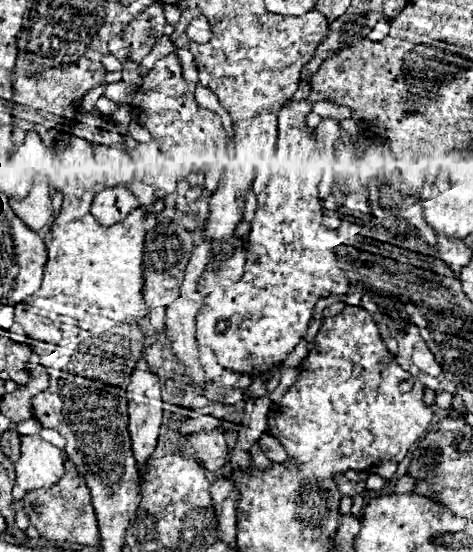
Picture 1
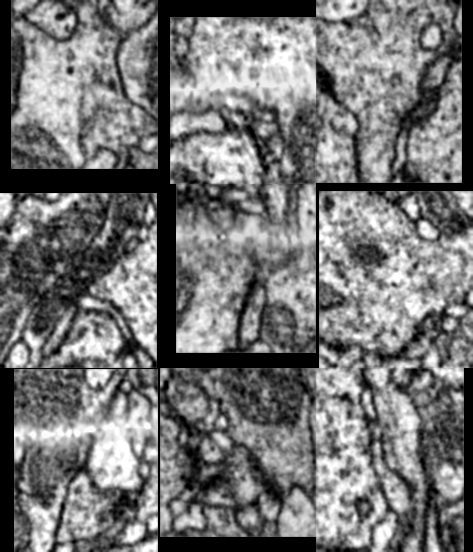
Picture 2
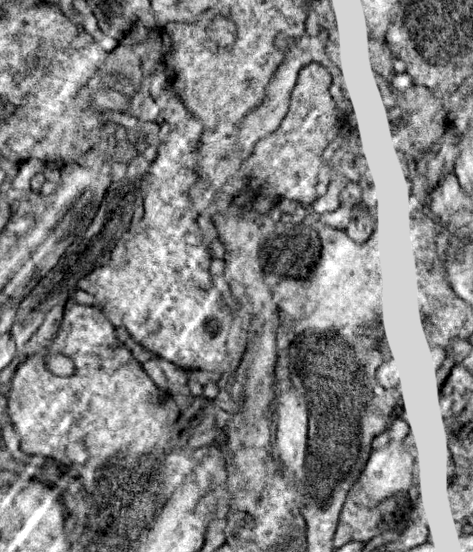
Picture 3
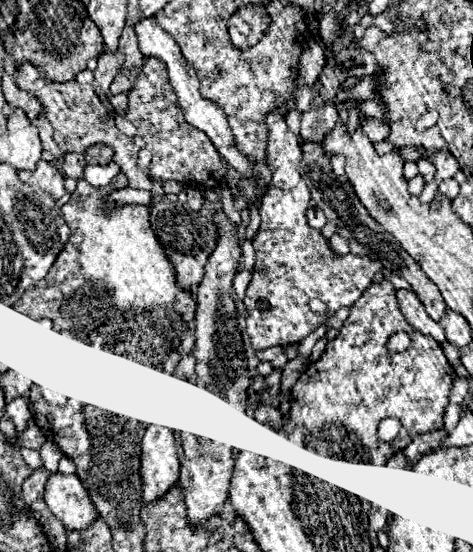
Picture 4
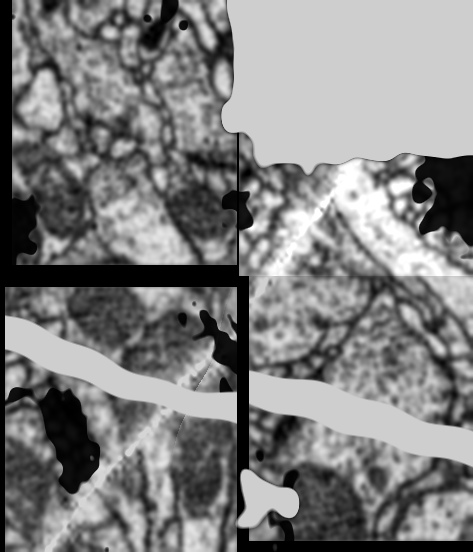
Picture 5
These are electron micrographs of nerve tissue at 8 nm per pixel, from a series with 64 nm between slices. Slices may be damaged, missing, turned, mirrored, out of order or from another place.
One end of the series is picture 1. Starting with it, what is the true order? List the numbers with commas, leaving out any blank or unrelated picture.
1, 2, 3, 4, 5

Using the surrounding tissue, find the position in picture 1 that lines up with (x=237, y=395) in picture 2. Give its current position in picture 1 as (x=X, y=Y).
(x=94, y=35)

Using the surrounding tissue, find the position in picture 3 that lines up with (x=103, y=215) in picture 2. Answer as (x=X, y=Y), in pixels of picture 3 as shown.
(x=96, y=209)

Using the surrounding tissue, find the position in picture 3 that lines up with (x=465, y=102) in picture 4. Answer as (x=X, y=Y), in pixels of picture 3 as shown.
(x=0, y=116)

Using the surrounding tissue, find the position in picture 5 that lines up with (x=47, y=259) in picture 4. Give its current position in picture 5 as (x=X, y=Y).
(x=64, y=237)

